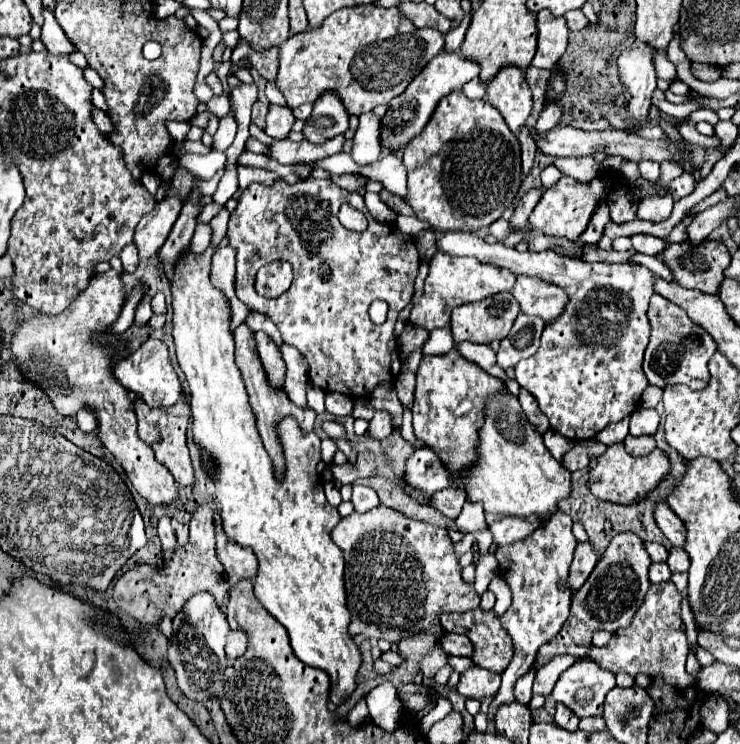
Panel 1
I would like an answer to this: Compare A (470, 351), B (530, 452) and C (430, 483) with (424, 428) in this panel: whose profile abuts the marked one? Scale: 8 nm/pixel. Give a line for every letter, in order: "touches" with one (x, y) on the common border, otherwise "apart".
A: touches (478, 365)
B: touches (478, 435)
C: touches (440, 462)

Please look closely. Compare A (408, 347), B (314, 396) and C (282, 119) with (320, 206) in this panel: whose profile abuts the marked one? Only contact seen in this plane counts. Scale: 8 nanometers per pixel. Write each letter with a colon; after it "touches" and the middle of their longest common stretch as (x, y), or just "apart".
A: touches (398, 349)
B: touches (316, 386)
C: apart

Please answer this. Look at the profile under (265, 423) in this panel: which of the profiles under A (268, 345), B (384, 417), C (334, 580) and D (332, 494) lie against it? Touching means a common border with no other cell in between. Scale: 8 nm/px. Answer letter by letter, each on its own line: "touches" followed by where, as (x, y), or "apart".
A: touches (262, 364)
B: apart
C: touches (256, 419)
D: apart

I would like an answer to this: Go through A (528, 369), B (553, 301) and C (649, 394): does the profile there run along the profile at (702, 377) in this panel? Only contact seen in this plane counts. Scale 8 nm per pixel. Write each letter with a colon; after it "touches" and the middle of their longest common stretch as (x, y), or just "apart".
A: touches (648, 340)
B: apart
C: touches (656, 386)

